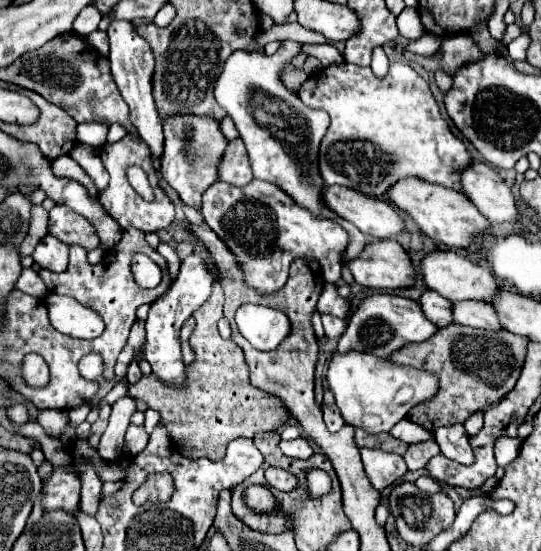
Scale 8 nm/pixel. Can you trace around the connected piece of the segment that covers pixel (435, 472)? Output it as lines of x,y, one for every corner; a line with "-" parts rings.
491,452
487,454
475,454
475,462
469,466
463,464
439,464
439,454
433,456
427,462
427,472
437,482
449,484
449,486
463,486
463,488
479,488
487,478
491,478
497,470
495,456

